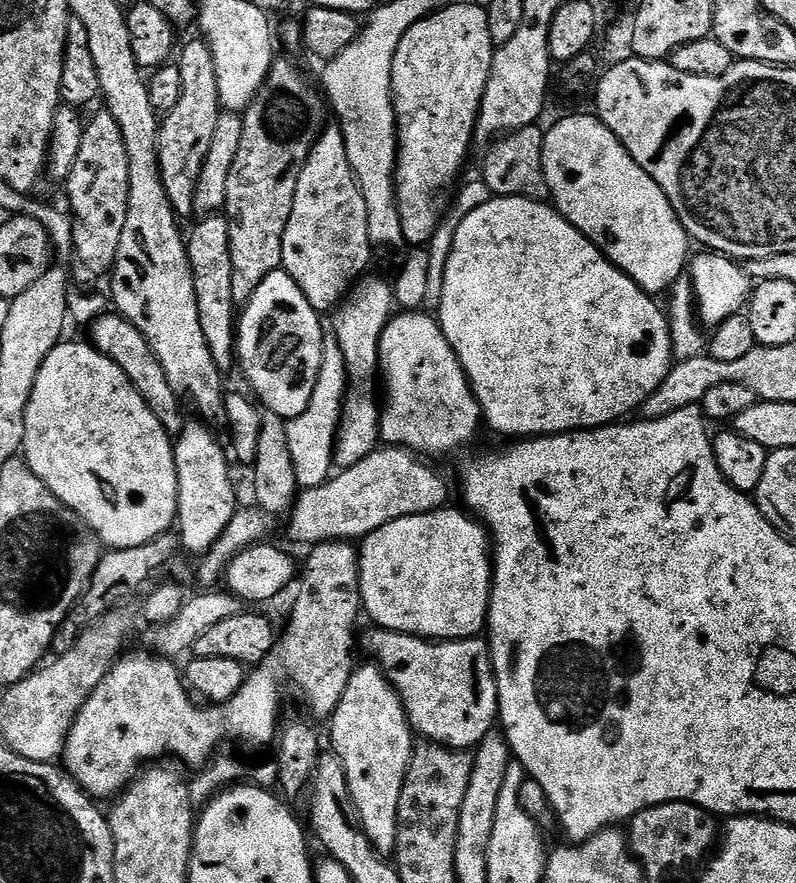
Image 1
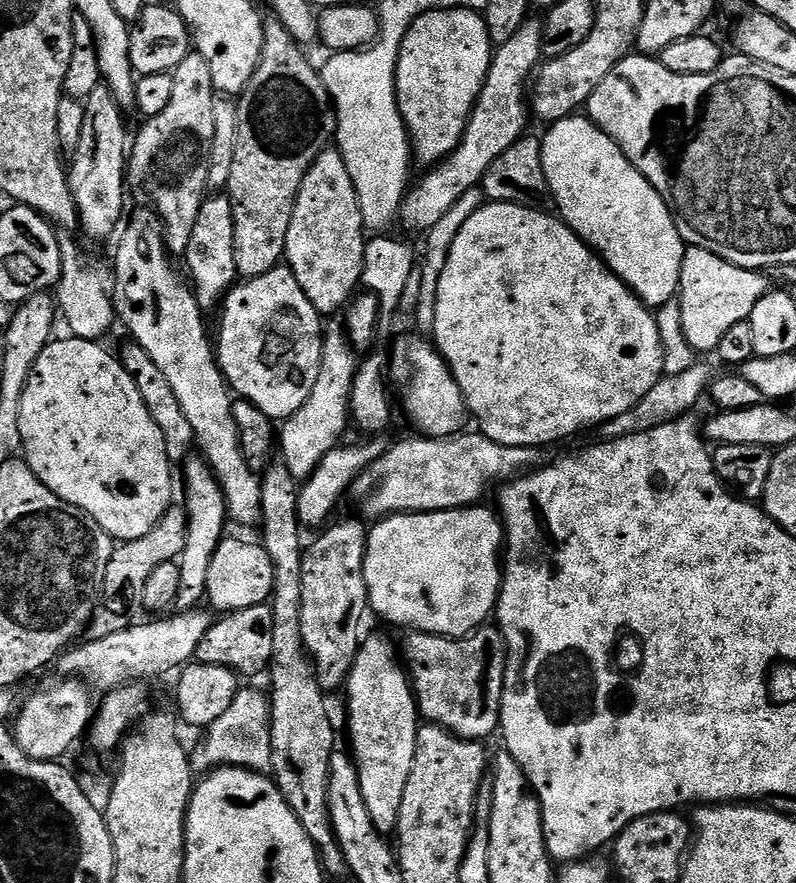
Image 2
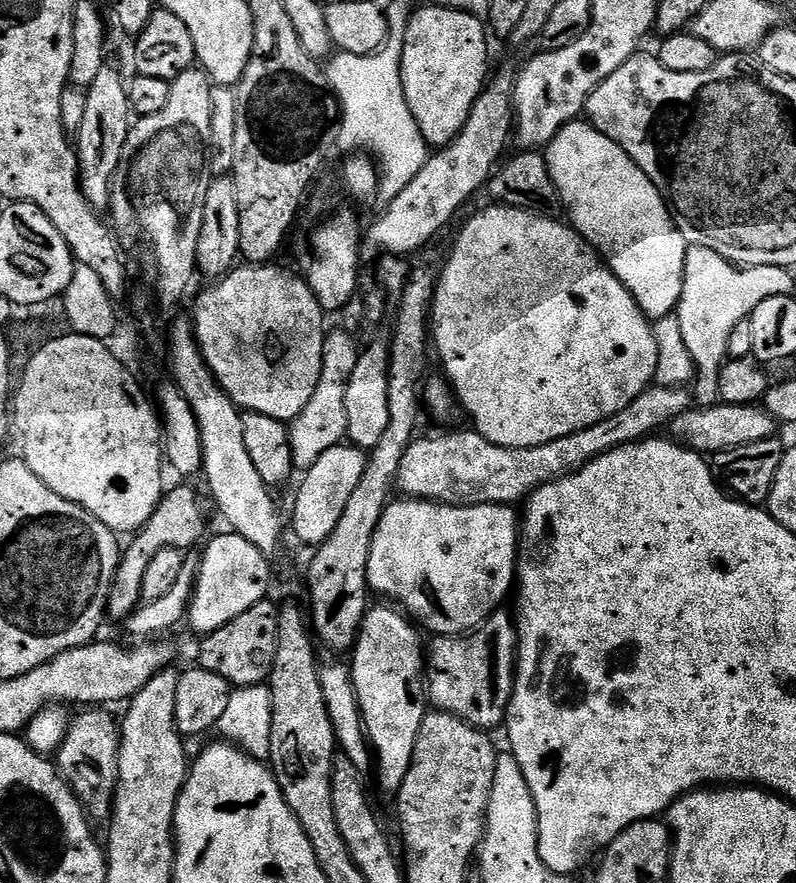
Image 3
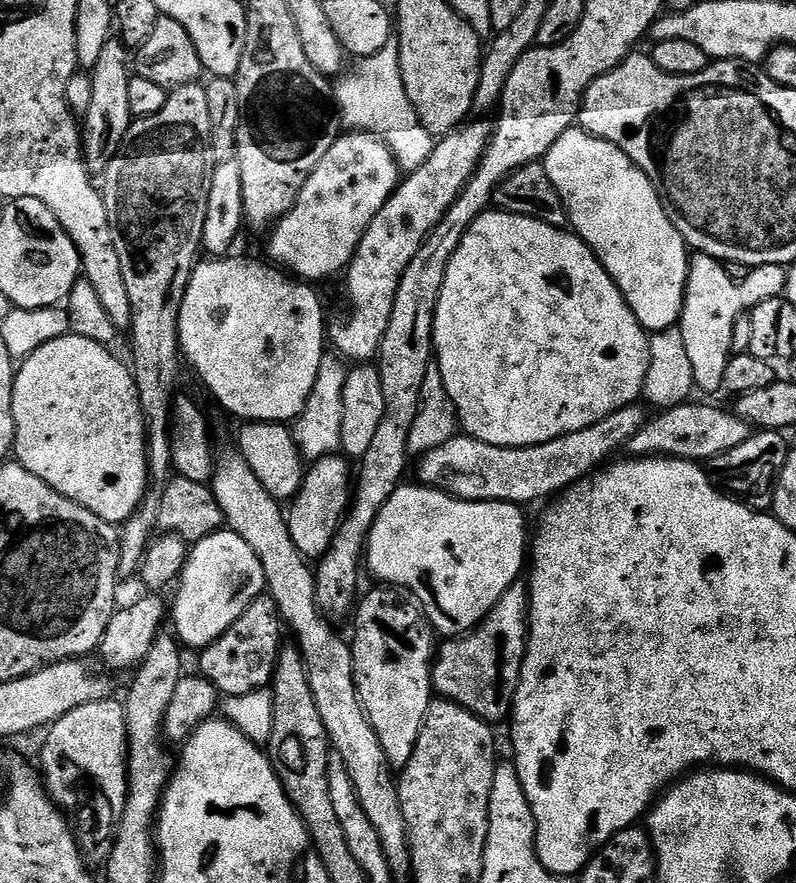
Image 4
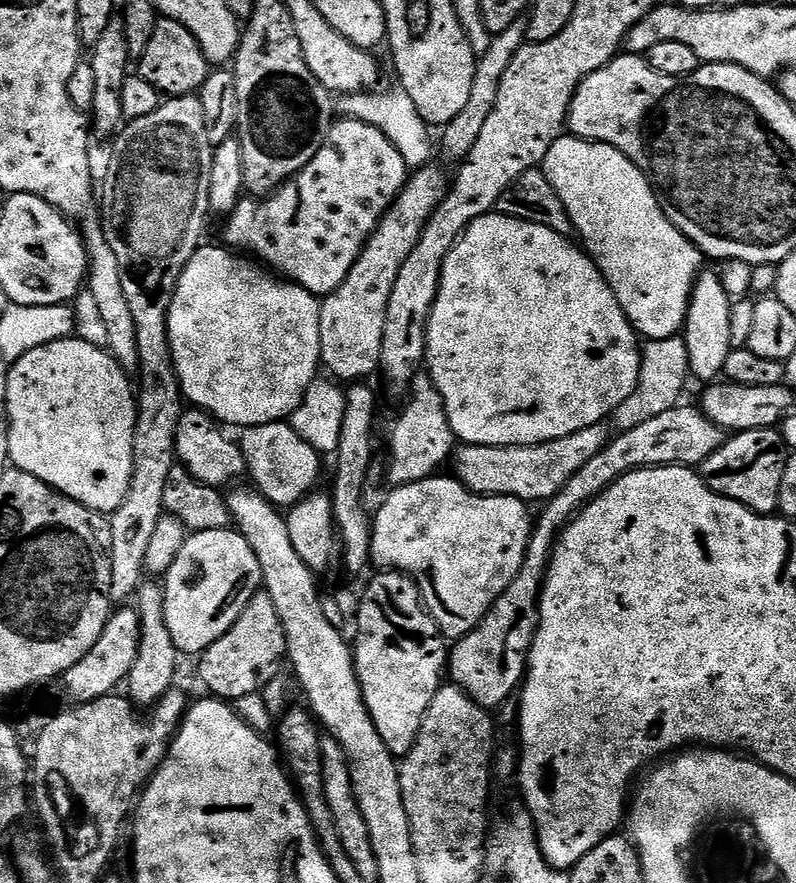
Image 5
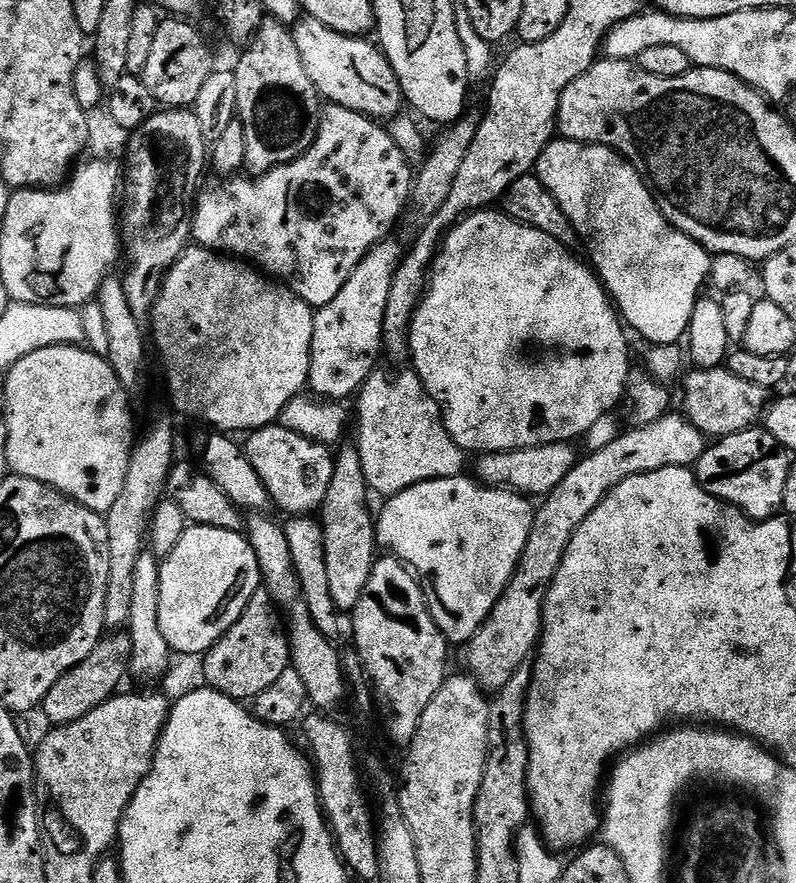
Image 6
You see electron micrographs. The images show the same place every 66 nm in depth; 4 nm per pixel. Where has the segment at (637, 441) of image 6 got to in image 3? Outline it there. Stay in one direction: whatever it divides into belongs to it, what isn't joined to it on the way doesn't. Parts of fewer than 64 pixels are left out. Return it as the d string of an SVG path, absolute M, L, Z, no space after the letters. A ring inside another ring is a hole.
M716 403L709 408L689 407L687 412L674 418L670 425L671 439L677 444L689 448L692 452L715 454L734 450L738 446L750 446L750 442L762 442L773 439L777 435L778 425L770 413L763 407L747 404L746 406L730 406ZM497 610L480 625L479 628L459 636L436 636L432 645L426 648L426 663L424 665L424 678L426 681L426 696L433 709L449 712L458 718L462 718L466 723L474 725L476 728L493 730L505 723L508 704L512 701L512 683L516 680L516 621L511 611Z

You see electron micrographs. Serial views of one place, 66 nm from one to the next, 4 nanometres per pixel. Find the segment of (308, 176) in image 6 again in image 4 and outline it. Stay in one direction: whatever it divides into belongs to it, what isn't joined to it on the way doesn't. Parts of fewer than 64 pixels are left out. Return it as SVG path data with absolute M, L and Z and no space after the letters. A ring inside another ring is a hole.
M359 130L337 135L334 146L326 150L322 162L306 178L295 206L271 229L271 263L304 282L328 280L339 272L341 275L352 263L366 226L386 206L401 179L402 171L379 135Z

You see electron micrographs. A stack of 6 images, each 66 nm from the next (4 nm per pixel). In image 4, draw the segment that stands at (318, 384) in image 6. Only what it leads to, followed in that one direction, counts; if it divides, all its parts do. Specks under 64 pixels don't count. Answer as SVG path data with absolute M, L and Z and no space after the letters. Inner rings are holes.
M473 119L457 128L456 131L449 132L447 136L437 139L426 162L419 166L418 170L407 173L401 179L400 183L396 185L394 194L386 202L386 206L382 206L382 210L378 210L378 214L374 214L374 222L370 222L370 226L366 226L366 234L362 234L362 242L358 242L358 250L354 254L352 263L346 269L348 281L344 284L344 296L348 299L348 305L333 320L331 317L326 324L326 340L331 347L333 344L332 348L336 356L353 365L367 365L379 357L382 338L386 334L386 326L390 326L390 310L394 310L394 294L398 294L398 282L402 278L406 266L410 266L410 258L414 258L414 254L418 254L418 246L422 246L422 242L426 242L430 230L434 230L434 226L438 226L438 222L442 222L446 210L450 210L450 206L454 206L454 198L458 198L458 194L462 194L466 182L470 182L470 178L479 166L482 154L490 142L493 125L489 121L488 124L484 121L487 119L476 119L480 120L474 121L475 119Z

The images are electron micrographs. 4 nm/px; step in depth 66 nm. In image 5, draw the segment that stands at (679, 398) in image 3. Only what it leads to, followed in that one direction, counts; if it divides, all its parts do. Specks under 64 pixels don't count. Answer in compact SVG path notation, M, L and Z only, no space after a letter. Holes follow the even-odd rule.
M603 423L586 426L586 430L578 430L578 434L566 434L566 438L554 438L554 442L542 442L534 446L460 444L451 457L450 468L453 468L451 471L455 479L480 496L509 496L525 502L547 502L609 441L610 428Z

